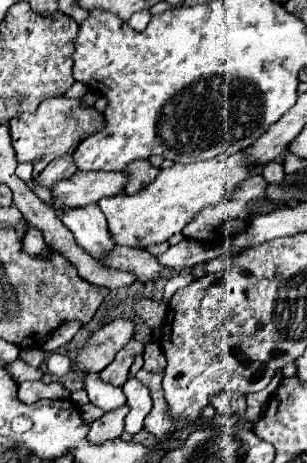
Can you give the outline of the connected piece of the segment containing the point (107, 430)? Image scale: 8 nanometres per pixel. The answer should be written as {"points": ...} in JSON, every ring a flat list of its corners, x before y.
{"points":[[122,406,114,412,106,412,102,418,92,422,90,432,88,432,88,442,90,444,104,444,108,440,120,438,120,434,124,432,126,414,128,414,128,406]]}

